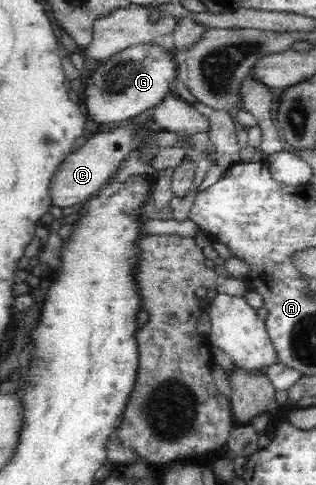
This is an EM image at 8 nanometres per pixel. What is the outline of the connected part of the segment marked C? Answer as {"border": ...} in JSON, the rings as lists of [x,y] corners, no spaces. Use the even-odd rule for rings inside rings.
{"border":[[[119,125],[110,132],[95,133],[95,137],[87,140],[80,148],[75,148],[69,157],[62,161],[62,164],[54,171],[50,181],[49,193],[52,205],[55,207],[71,207],[85,201],[97,193],[120,168],[120,165],[128,157],[132,149],[138,144],[139,133],[147,129],[145,125]]]}

